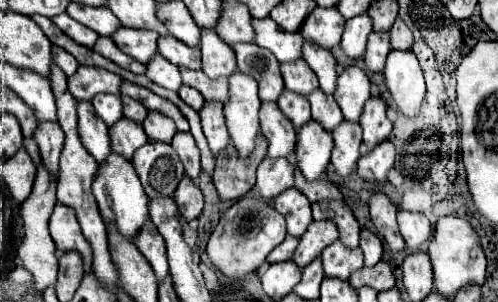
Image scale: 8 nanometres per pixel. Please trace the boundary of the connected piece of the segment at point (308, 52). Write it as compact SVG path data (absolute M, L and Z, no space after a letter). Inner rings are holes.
M304 40L302 46L302 58L310 64L310 68L316 72L318 80L320 80L320 88L326 94L332 94L336 88L336 60L330 54L328 48L320 48L318 44L308 44L308 40Z

